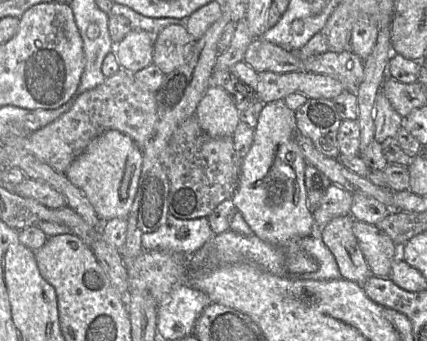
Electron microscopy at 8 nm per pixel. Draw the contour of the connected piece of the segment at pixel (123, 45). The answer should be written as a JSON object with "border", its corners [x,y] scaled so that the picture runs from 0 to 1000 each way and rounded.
{"border":[[[309,85],[281,123],[269,126],[267,152],[283,202],[323,211],[356,188],[361,109],[326,85]]]}

